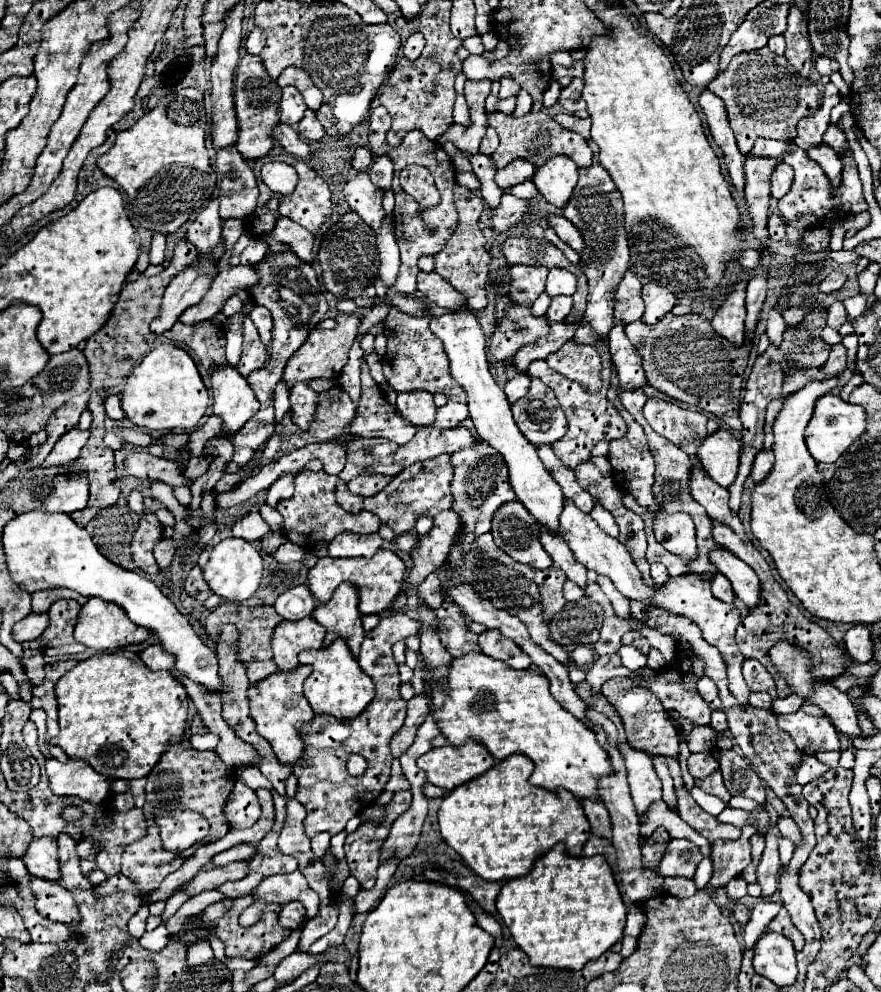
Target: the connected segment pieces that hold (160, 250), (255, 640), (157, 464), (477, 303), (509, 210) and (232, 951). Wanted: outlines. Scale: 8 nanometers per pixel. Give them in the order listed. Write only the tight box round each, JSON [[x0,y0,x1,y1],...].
[[149,233,165,265],[205,603,281,663],[125,451,193,487],[435,185,491,311],[491,193,537,233],[217,895,291,959]]

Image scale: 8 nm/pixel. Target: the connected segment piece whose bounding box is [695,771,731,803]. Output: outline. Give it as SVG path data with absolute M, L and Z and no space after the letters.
M713 771L711 775L703 777L703 779L695 779L695 785L701 787L705 793L711 793L711 795L717 795L721 801L729 803L731 799L731 793L727 793L725 785L723 785L723 779L721 779L721 771Z

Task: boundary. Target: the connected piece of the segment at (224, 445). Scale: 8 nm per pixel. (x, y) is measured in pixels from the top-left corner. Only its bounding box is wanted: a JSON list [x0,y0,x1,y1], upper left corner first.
[209,437,233,461]

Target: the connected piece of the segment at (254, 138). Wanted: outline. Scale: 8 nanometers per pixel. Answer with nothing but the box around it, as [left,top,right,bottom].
[235,53,281,159]

